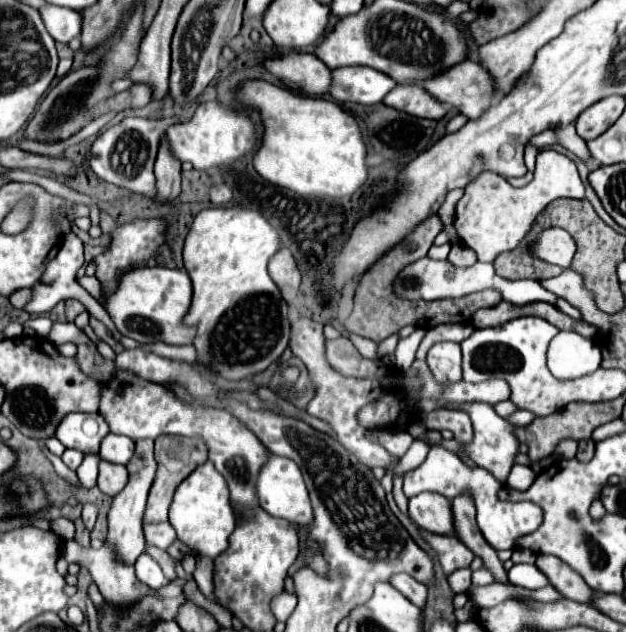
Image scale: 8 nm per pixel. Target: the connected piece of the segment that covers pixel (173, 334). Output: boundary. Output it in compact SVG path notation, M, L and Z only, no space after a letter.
M138 266L134 270L128 270L118 280L112 296L106 298L104 308L122 336L134 338L142 344L158 340L166 344L190 344L194 338L194 328L182 324L182 318L190 306L190 296L192 284L186 270L172 270L164 266Z

